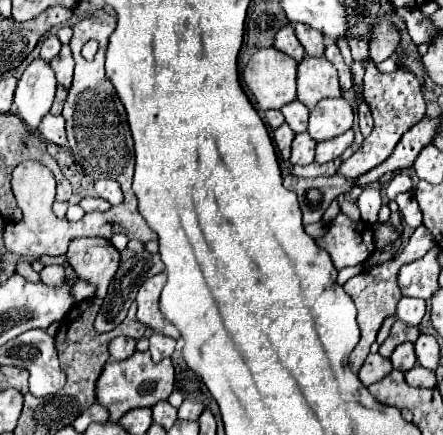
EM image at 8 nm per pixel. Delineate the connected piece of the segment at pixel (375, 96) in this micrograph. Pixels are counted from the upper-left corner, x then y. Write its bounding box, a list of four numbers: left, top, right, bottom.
[337,37,425,179]

